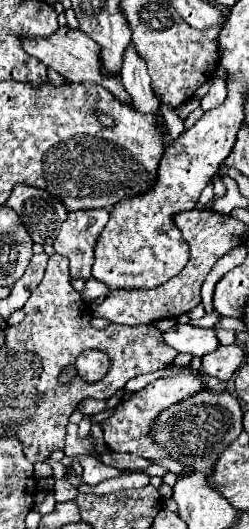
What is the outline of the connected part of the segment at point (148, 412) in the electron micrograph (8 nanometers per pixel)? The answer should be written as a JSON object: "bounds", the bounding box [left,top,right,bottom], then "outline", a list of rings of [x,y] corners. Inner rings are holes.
{"bounds":[101,373,205,475],"outline":[[[189,373],[171,375],[171,377],[159,379],[159,381],[155,381],[155,383],[149,383],[149,385],[145,387],[145,391],[137,391],[131,401],[121,403],[109,419],[101,421],[101,425],[103,425],[103,437],[105,437],[107,447],[109,447],[111,451],[135,453],[135,455],[147,457],[147,459],[151,459],[153,463],[163,465],[167,471],[177,473],[177,475],[179,475],[181,471],[189,471],[189,467],[179,465],[177,461],[173,461],[173,459],[167,455],[167,451],[165,451],[163,447],[159,447],[157,443],[153,443],[153,441],[147,437],[147,433],[149,433],[149,429],[151,429],[151,423],[153,423],[155,415],[157,415],[163,407],[169,407],[171,403],[177,403],[179,399],[185,399],[187,395],[193,395],[195,391],[201,391],[201,389],[205,389],[205,385],[201,383],[201,379],[195,377],[195,375],[189,375]]]}

